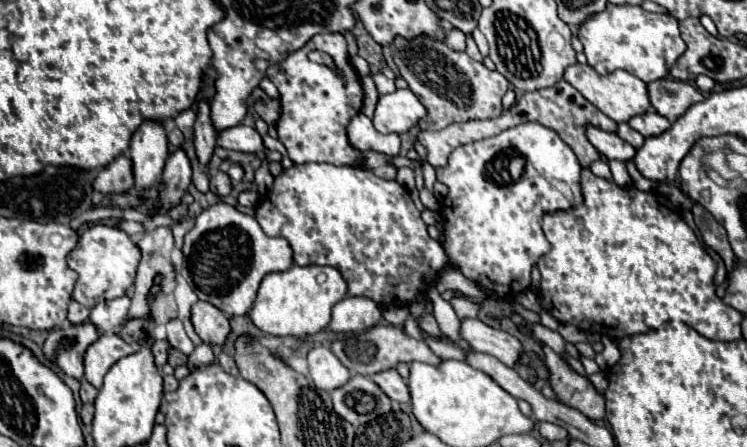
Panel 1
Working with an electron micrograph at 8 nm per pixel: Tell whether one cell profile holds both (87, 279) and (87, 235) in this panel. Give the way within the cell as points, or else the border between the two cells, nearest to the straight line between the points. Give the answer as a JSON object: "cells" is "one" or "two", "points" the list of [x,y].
{"cells":"one","points":[[89,257]]}

